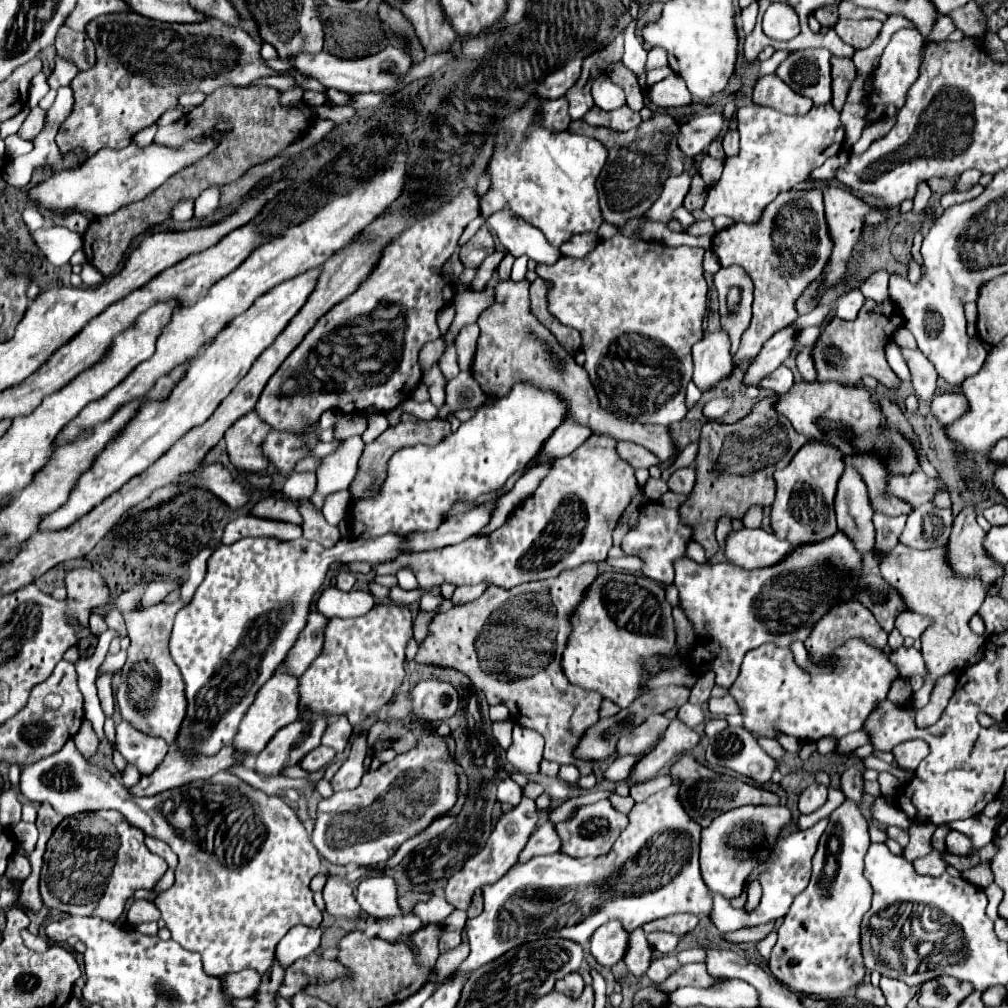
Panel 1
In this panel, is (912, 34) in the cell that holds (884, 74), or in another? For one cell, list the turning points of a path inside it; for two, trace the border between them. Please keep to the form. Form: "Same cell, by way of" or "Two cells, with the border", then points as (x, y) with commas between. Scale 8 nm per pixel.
Same cell, by way of (883, 72)

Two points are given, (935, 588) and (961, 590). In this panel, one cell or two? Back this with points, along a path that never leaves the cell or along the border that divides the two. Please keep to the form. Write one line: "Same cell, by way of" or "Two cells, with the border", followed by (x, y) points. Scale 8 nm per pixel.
Same cell, by way of (948, 584)

